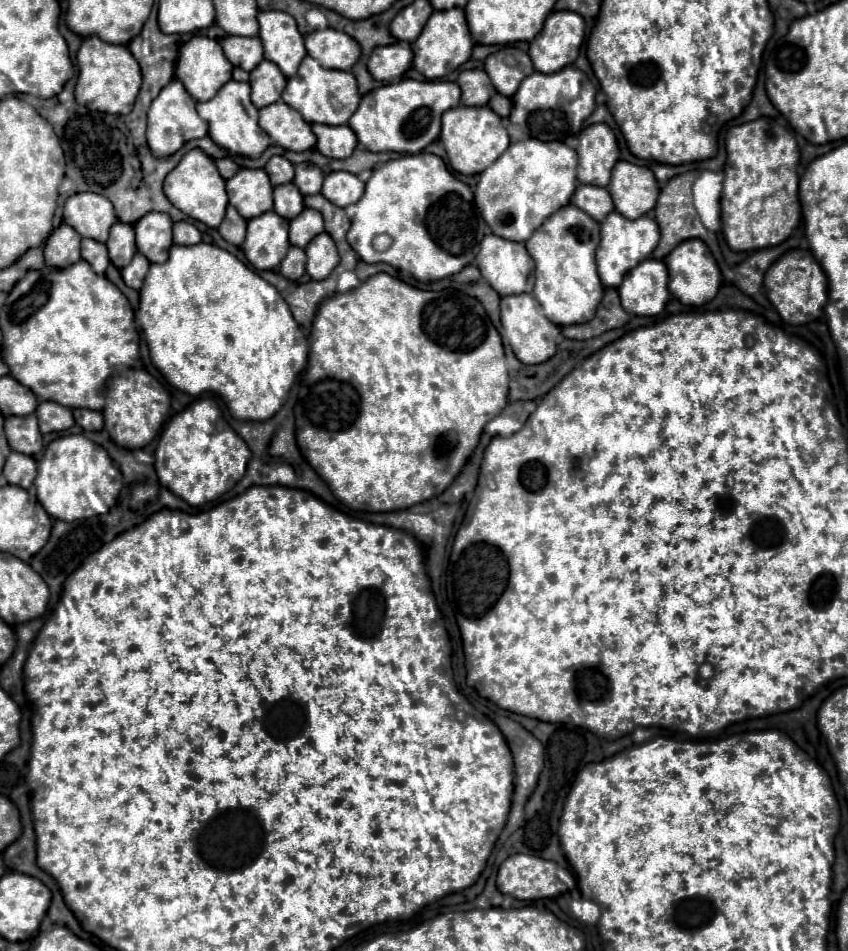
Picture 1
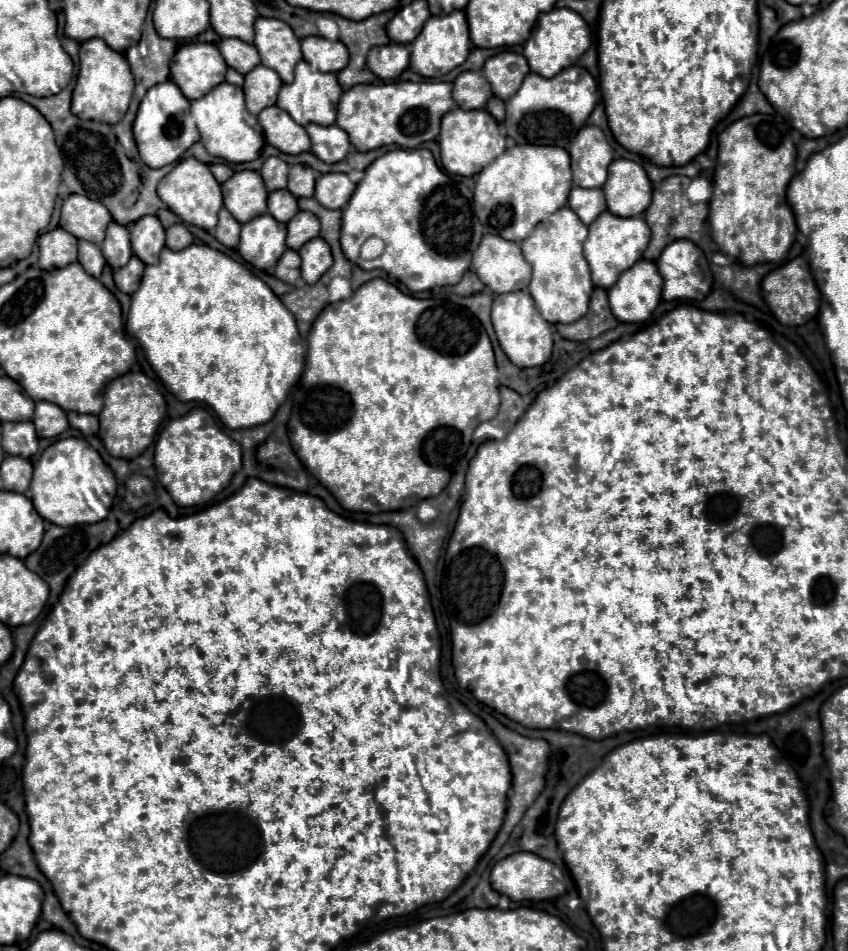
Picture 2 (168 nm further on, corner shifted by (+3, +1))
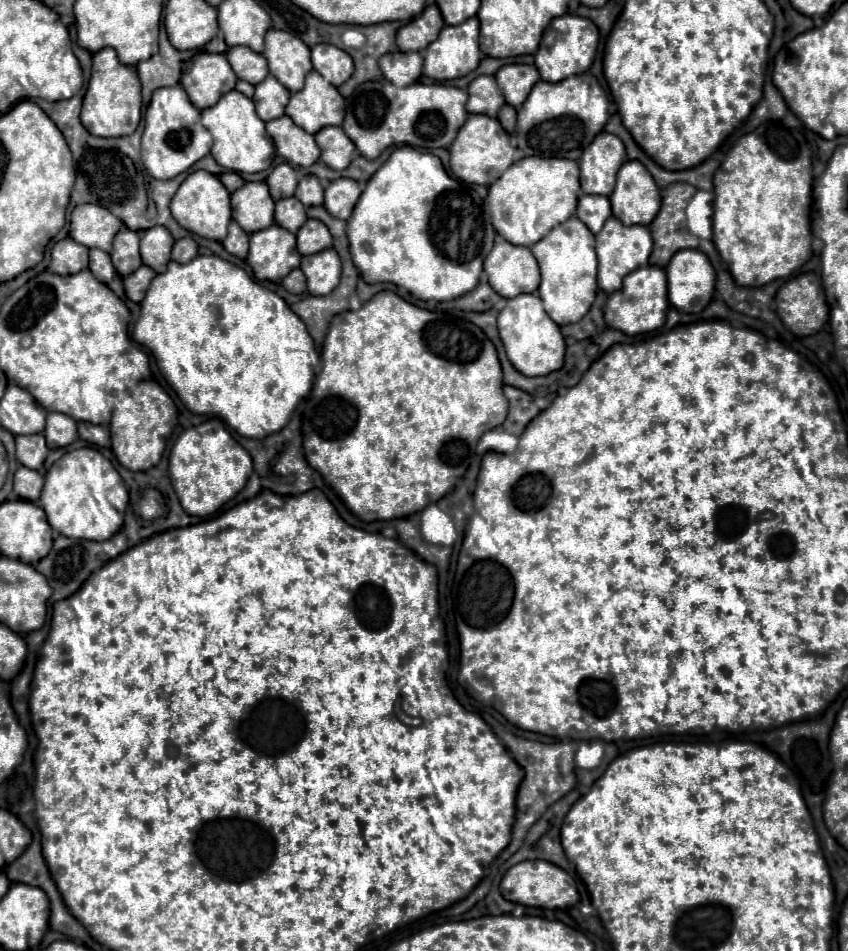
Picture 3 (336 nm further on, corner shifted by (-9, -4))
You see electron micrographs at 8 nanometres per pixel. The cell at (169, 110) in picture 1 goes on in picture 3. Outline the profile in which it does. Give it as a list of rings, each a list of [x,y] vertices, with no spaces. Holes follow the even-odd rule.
[[[182,86],[158,88],[152,94],[152,102],[146,110],[148,120],[144,124],[144,134],[141,138],[141,158],[144,168],[152,178],[170,180],[180,172],[188,170],[194,162],[206,155],[212,156],[214,138],[202,126],[202,110],[198,110]]]

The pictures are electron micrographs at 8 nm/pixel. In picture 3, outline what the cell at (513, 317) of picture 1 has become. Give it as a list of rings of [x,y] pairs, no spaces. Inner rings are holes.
[[[520,294],[510,298],[498,316],[498,330],[510,362],[524,376],[546,376],[562,366],[566,348],[564,336],[560,334],[558,324],[544,312],[538,294]]]

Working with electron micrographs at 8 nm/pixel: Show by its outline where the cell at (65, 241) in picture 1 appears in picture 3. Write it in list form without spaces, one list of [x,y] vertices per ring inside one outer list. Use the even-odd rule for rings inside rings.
[[[64,238],[54,244],[52,248],[52,262],[50,270],[60,276],[76,274],[88,268],[88,248],[74,242],[72,238]]]

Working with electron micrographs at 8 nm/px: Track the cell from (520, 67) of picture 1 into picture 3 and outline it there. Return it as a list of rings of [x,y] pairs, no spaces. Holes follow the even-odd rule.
[[[506,64],[496,72],[496,82],[504,92],[506,102],[514,108],[518,108],[526,100],[528,92],[538,80],[540,74],[536,66],[530,64]]]

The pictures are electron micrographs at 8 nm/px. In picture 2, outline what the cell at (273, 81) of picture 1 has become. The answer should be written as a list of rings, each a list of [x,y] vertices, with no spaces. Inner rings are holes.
[[[258,65],[254,67],[244,81],[246,107],[252,115],[258,115],[262,109],[276,105],[278,91],[282,87],[282,79],[270,67]]]

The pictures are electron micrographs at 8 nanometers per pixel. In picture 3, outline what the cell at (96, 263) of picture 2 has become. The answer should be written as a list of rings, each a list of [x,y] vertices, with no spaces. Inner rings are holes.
[[[92,248],[90,250],[90,272],[102,282],[102,284],[110,284],[116,270],[112,266],[110,254],[100,250],[100,248]]]

